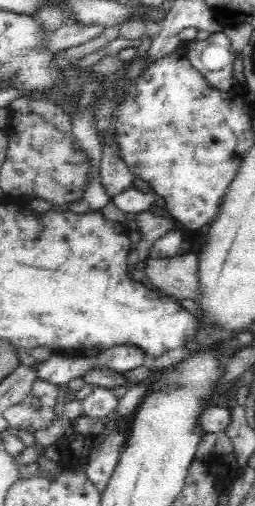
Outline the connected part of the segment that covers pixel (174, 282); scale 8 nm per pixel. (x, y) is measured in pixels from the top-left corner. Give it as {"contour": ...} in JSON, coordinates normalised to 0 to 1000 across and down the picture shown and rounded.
{"contour":[[[749,498],[706,508],[569,514],[580,520],[565,532],[573,547],[647,583],[702,595],[765,595],[784,585],[773,504]]]}

